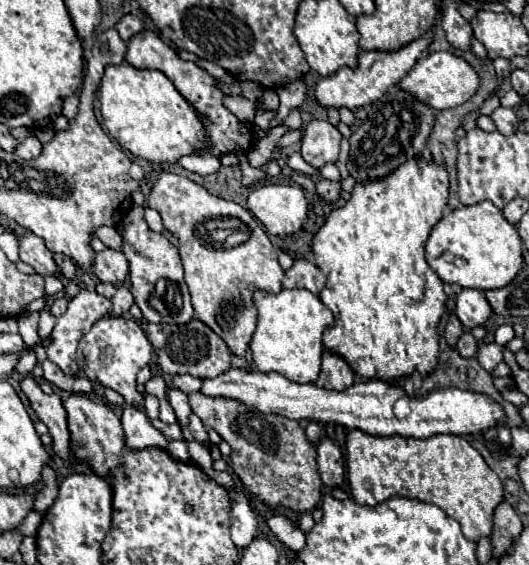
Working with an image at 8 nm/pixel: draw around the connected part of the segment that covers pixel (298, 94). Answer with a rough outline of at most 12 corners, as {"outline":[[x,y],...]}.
{"outline":[[304,81],[278,89],[280,107],[268,131],[278,127],[292,109],[306,97]]}

